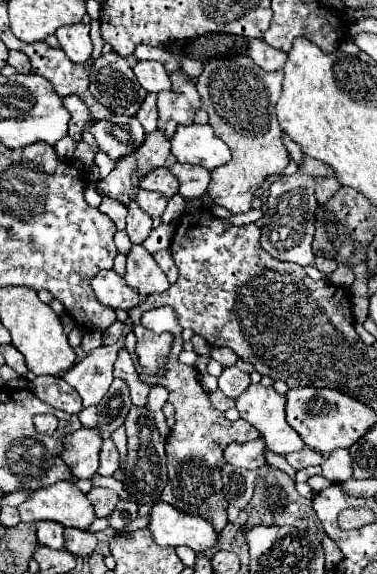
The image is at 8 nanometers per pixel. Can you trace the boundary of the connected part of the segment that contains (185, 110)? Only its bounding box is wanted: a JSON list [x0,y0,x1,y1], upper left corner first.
[156,73,200,139]

